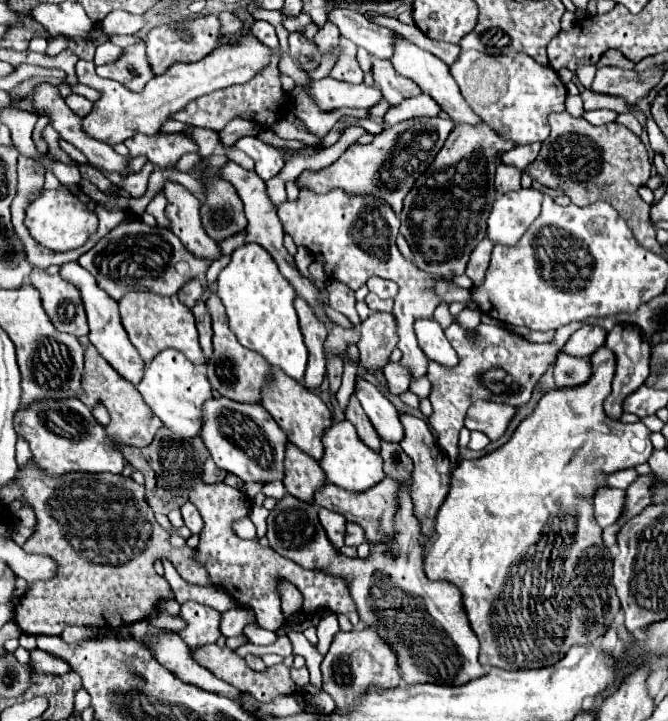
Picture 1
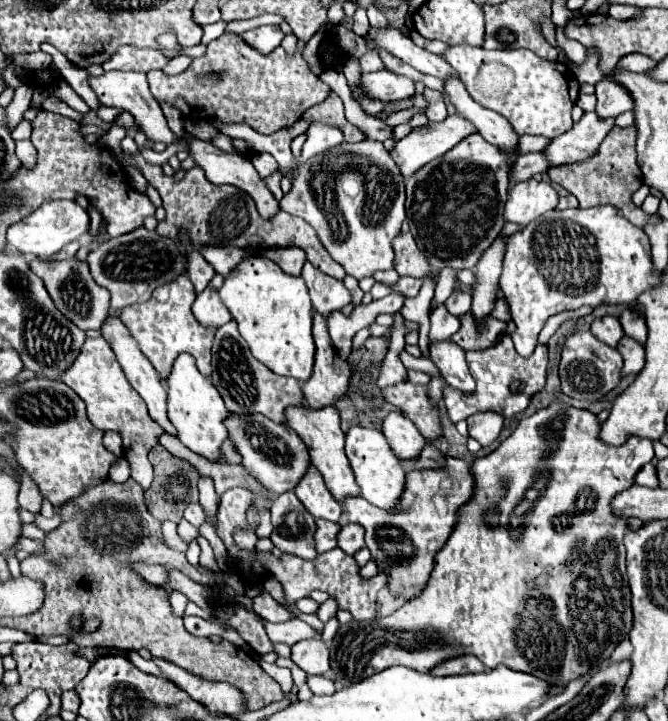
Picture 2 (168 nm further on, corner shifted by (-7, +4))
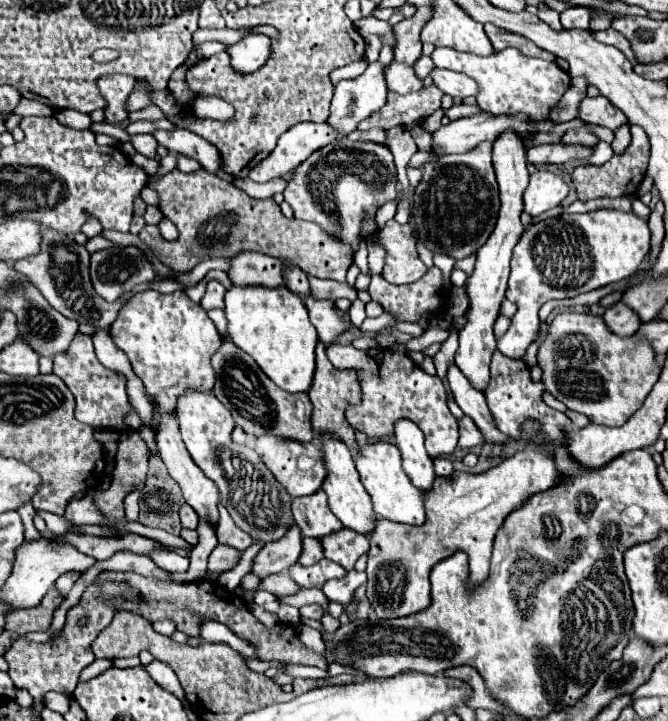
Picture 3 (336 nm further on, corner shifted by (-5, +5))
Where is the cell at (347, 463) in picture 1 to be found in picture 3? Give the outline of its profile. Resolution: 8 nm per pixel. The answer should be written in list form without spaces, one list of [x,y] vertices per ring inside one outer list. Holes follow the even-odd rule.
[[[375,442],[367,444],[359,450],[355,458],[357,472],[361,476],[363,486],[367,488],[375,512],[391,522],[401,522],[401,524],[411,524],[411,526],[421,526],[425,522],[425,508],[423,508],[423,492],[415,488],[401,468],[401,454],[395,444],[389,442]]]

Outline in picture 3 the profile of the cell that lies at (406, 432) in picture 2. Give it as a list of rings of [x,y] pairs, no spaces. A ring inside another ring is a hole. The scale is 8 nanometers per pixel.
[[[399,420],[395,426],[395,442],[403,456],[403,470],[411,478],[411,482],[429,492],[435,482],[433,460],[423,446],[423,432],[411,420]]]

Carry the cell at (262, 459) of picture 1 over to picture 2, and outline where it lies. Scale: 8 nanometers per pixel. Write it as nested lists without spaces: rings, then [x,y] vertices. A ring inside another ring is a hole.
[[[229,413],[229,417],[225,419],[225,427],[229,431],[229,441],[241,455],[243,467],[261,485],[265,485],[275,495],[295,489],[297,481],[305,475],[305,469],[309,465],[309,453],[301,437],[297,437],[291,427],[287,427],[285,423],[275,423],[261,413]]]

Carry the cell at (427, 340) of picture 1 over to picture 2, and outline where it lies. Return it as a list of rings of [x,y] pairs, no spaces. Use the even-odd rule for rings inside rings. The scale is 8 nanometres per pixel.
[[[449,339],[433,341],[429,345],[429,359],[439,367],[443,379],[449,385],[455,385],[455,389],[461,389],[467,393],[475,389],[475,381],[467,369],[465,351],[453,341]]]

